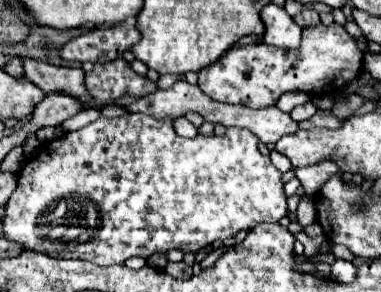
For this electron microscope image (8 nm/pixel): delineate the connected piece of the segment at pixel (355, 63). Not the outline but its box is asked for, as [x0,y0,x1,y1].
[198,26,362,108]

